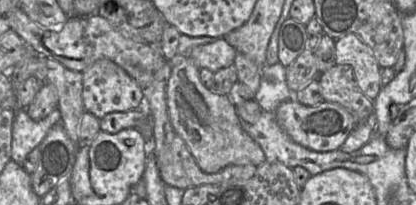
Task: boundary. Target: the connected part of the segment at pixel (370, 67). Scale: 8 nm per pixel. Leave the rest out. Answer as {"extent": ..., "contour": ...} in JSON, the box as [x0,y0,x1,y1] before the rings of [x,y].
{"extent":[336,34,381,100],"contour":[[[355,34],[336,39],[336,63],[353,67],[355,79],[362,92],[374,100],[381,88],[381,66],[373,50]]]}

